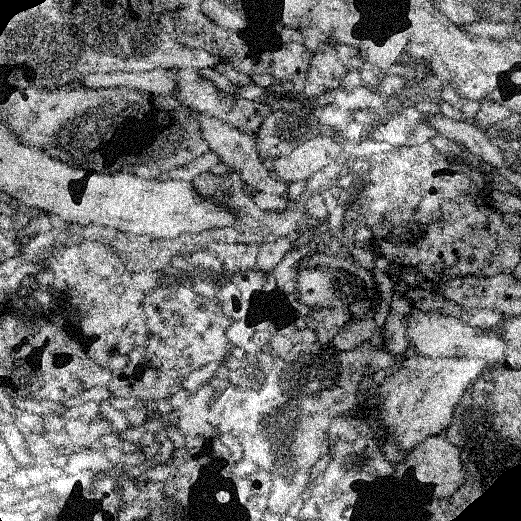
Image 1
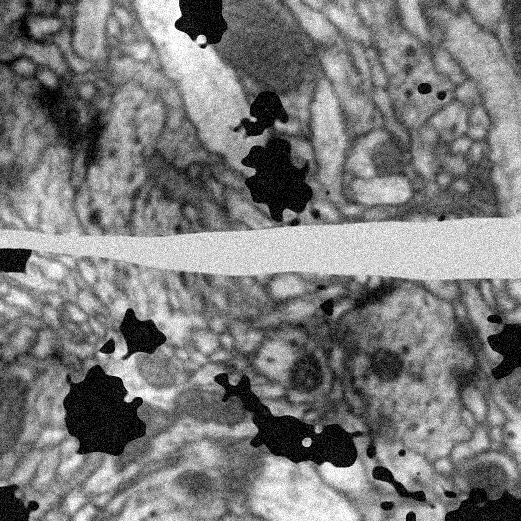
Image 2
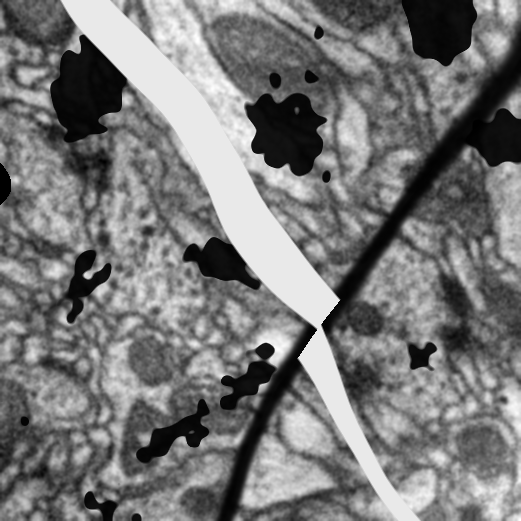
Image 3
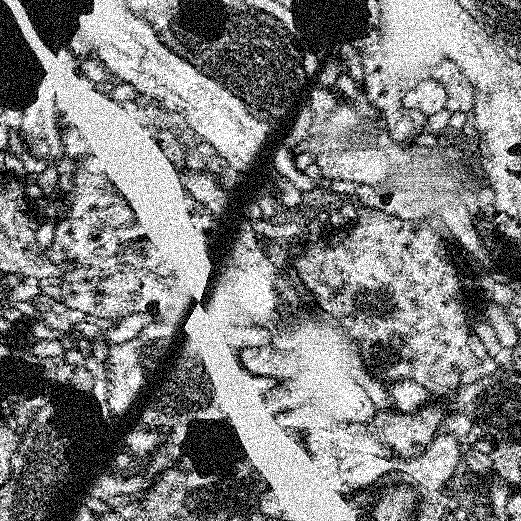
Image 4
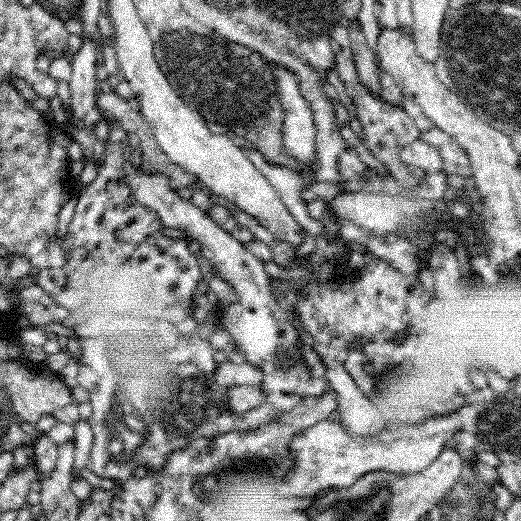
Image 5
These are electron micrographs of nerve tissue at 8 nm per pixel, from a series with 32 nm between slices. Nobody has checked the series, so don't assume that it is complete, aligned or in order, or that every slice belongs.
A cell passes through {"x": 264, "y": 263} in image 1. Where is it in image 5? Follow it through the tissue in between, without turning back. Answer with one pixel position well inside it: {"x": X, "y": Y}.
{"x": 260, "y": 249}

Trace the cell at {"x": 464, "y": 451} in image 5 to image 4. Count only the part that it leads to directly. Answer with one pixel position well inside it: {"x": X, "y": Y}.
{"x": 461, "y": 427}

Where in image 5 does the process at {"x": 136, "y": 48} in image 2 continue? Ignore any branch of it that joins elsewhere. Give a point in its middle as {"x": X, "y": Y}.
{"x": 125, "y": 90}

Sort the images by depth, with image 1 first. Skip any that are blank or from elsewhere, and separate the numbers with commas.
1, 2, 3, 4, 5

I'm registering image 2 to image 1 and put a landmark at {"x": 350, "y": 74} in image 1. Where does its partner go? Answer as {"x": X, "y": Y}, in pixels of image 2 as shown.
{"x": 466, "y": 137}

